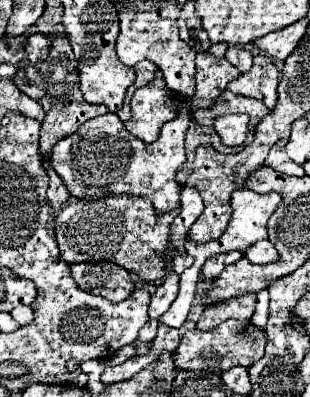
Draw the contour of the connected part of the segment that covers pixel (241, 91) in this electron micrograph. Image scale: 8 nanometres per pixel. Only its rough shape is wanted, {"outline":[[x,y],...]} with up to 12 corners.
{"outline":[[253,56],[249,72],[227,88],[257,98],[277,102],[279,70],[267,56]]}

